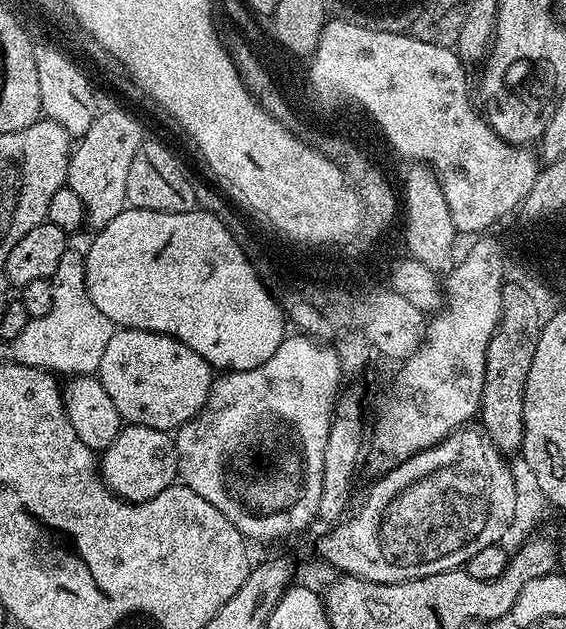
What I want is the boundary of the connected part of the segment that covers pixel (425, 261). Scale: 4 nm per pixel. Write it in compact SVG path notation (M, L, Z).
M414 163L409 167L411 168L406 173L406 203L404 199L404 237L409 250L407 252L431 271L446 273L454 265L454 239L458 237L449 205L446 204L441 183L431 167L421 163Z

